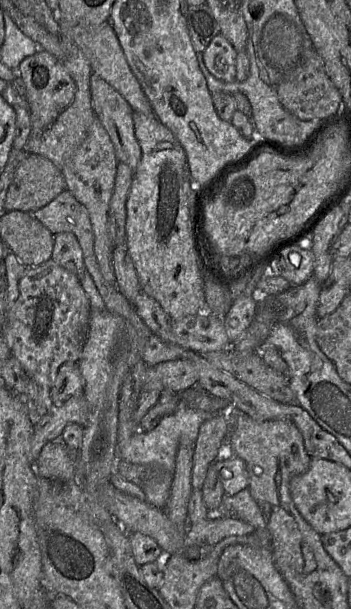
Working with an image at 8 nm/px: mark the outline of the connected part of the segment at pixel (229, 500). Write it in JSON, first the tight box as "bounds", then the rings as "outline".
{"bounds":[217,488,266,531],"outline":[[[248,488],[235,495],[224,496],[217,515],[231,516],[254,526],[258,531],[265,530],[266,521],[257,502]]]}

